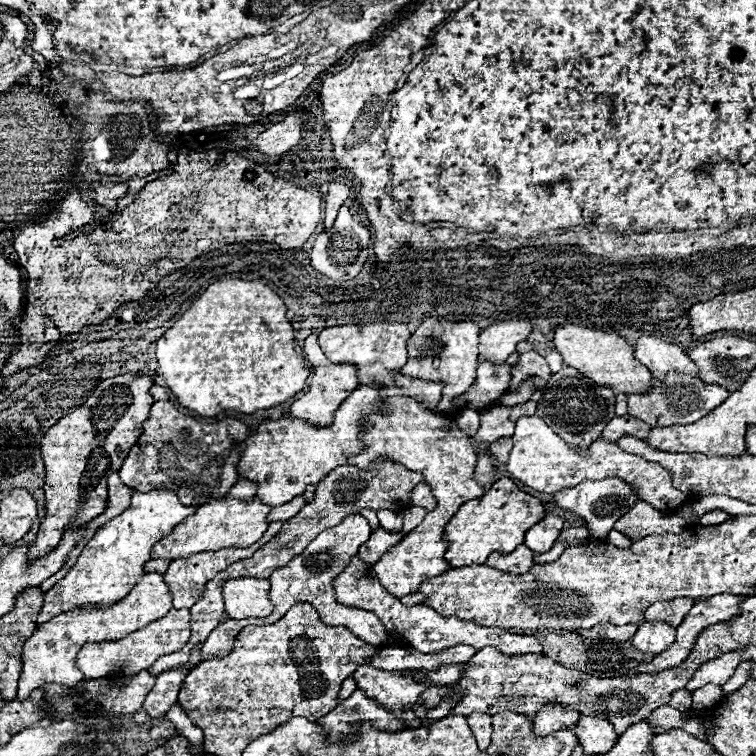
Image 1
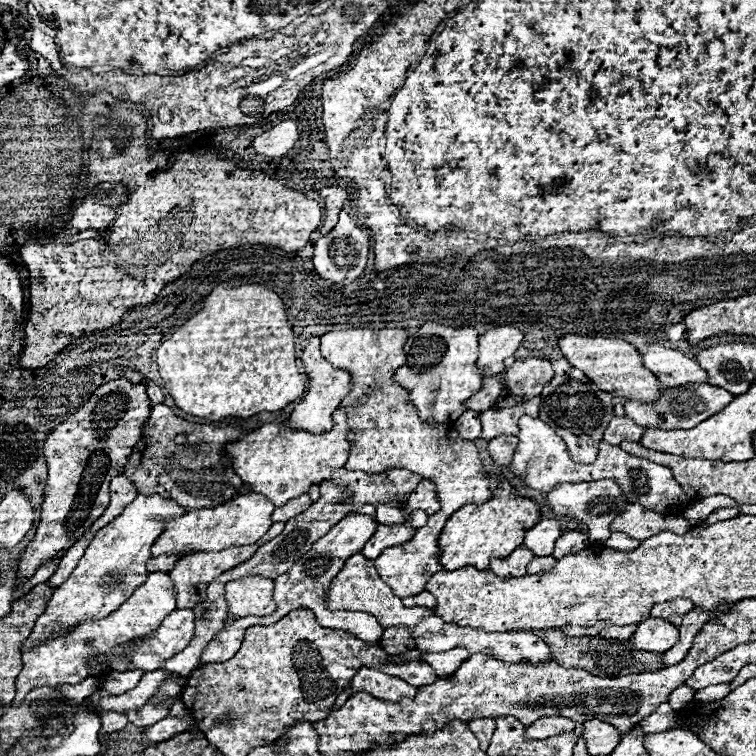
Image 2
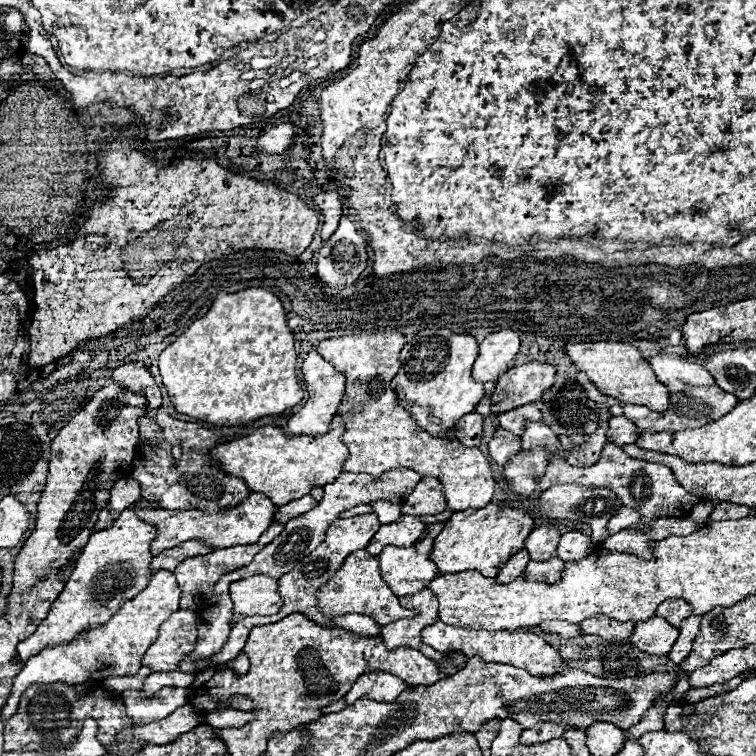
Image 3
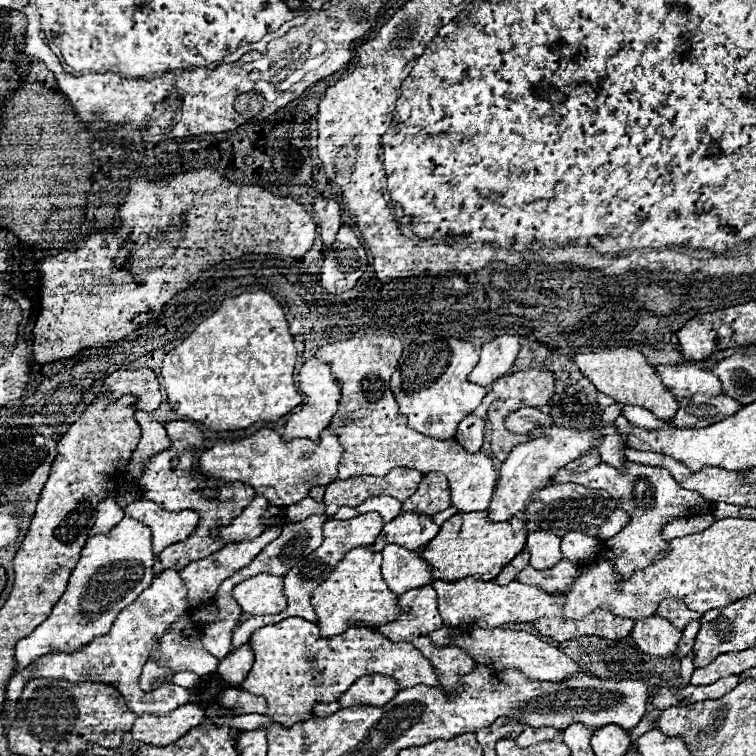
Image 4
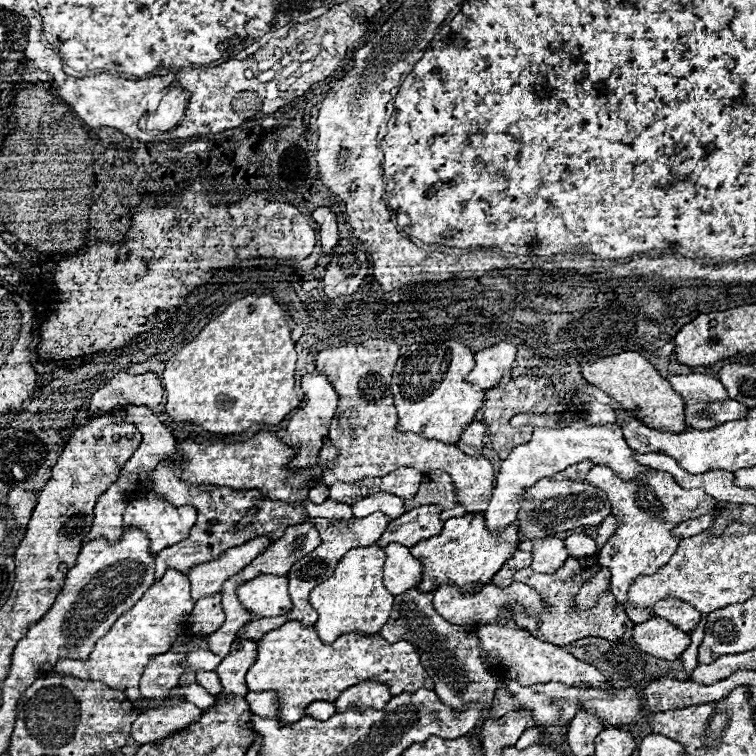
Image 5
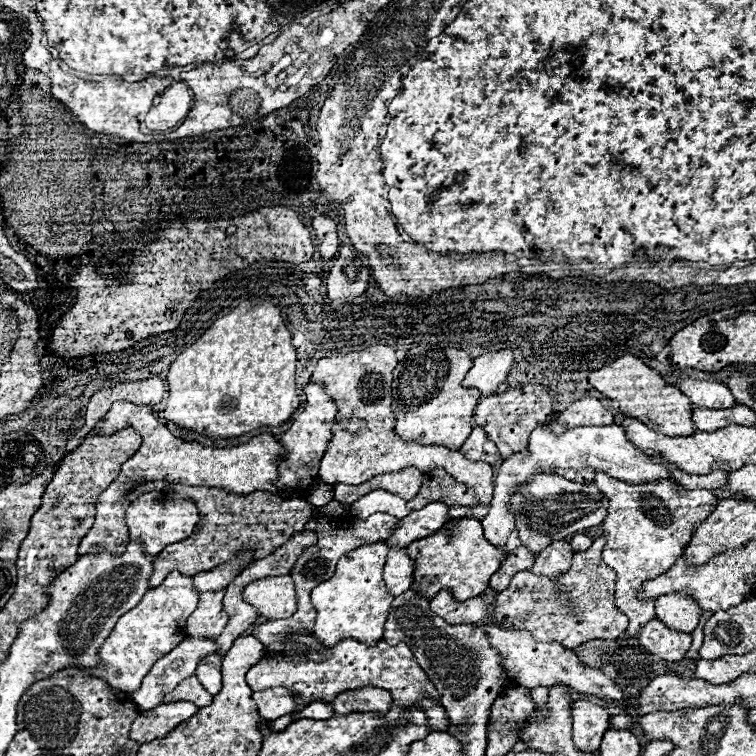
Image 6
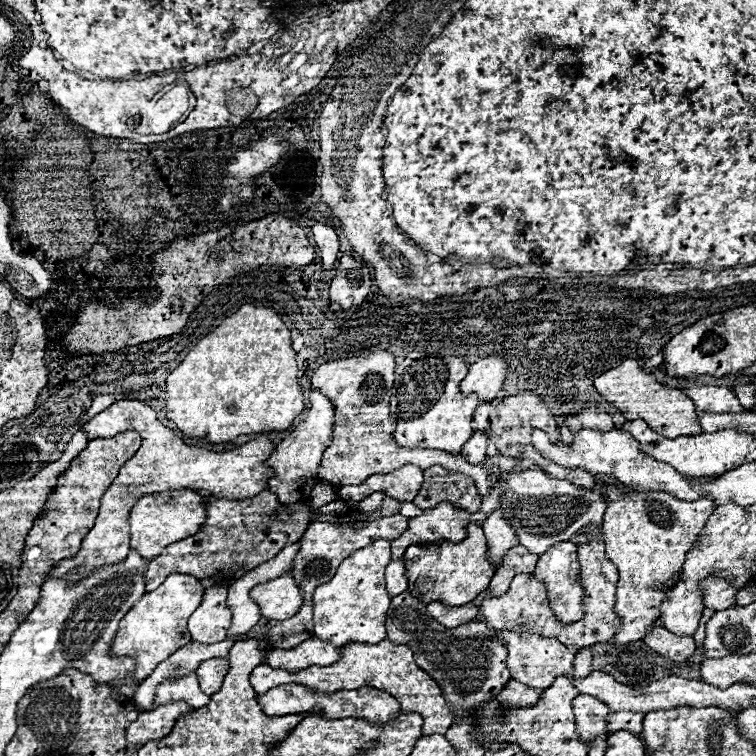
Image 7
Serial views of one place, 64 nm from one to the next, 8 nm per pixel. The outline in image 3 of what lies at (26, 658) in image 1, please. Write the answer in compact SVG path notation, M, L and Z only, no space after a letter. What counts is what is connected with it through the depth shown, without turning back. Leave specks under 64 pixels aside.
M160 570L154 572L150 584L132 600L128 600L112 618L110 622L90 628L78 634L74 640L50 646L48 650L40 650L36 656L24 662L24 668L14 678L12 694L2 708L2 718L8 718L18 708L22 692L26 692L34 684L52 684L52 682L66 682L66 684L82 684L86 680L104 680L108 676L132 676L140 668L140 660L144 650L158 638L160 624L170 618L178 610L180 602L180 586L172 572Z

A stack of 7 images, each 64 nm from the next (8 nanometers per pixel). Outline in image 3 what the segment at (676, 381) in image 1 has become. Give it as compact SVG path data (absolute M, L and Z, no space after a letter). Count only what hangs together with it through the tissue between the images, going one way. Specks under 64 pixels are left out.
M698 386L690 392L678 392L670 394L670 404L668 410L664 412L654 412L648 406L638 406L638 404L624 404L624 416L630 418L640 430L690 430L690 426L704 426L706 422L712 422L714 418L720 418L726 414L738 398L734 394L728 394L720 390L718 386Z

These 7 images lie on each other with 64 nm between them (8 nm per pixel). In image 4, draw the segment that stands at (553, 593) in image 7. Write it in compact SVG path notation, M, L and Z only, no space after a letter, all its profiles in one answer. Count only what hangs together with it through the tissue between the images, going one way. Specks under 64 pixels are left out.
M530 532L526 540L532 568L552 568L554 562L562 560L560 538L552 532Z

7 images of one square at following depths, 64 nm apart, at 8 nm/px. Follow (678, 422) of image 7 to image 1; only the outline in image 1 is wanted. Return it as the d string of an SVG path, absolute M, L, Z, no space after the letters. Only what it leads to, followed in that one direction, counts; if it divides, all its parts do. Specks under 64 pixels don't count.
M560 324L554 330L554 348L562 354L564 364L576 368L586 378L596 384L610 386L616 394L642 394L650 390L652 374L632 356L632 346L618 336L616 332L608 332L596 326L580 326L580 324Z

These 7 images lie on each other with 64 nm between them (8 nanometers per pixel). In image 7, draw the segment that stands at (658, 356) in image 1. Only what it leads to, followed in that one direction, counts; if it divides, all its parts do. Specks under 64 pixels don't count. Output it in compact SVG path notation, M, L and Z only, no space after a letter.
M692 384L684 390L696 404L700 412L738 412L742 410L742 404L734 396L732 390L724 386L702 386L702 384Z

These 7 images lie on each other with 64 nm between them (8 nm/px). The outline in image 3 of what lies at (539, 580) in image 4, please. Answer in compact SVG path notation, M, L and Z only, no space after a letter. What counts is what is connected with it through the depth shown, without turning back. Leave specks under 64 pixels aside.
M550 558L546 562L530 562L524 570L524 578L530 580L544 580L544 582L556 582L562 572L562 560Z

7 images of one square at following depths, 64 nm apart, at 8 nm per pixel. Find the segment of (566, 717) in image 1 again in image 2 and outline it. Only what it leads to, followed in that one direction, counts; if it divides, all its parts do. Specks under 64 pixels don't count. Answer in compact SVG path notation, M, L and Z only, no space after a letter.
M546 716L546 718L538 718L538 722L528 726L526 738L548 738L548 736L554 736L554 734L570 732L574 728L576 728L576 724L570 718Z

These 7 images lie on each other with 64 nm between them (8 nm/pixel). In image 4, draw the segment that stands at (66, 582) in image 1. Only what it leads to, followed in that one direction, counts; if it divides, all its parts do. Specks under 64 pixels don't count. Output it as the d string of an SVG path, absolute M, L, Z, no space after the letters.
M124 516L108 534L96 534L86 540L82 556L70 574L68 588L54 604L50 616L26 638L16 644L16 672L38 660L42 654L56 650L72 652L88 644L92 638L106 634L122 608L134 602L154 580L152 572L152 534L142 522Z

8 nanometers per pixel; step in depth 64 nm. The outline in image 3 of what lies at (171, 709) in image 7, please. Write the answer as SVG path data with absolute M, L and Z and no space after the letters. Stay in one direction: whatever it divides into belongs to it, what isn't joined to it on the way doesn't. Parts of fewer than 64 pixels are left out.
M186 704L174 710L174 714L170 714L164 720L150 722L150 724L138 724L134 728L134 736L148 744L170 744L180 734L194 730L198 724L202 724L202 720L204 718L190 704Z

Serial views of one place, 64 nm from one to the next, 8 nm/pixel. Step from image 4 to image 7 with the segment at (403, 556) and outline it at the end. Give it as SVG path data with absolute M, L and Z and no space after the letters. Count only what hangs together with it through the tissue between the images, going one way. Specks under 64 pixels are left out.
M404 558L390 560L390 564L386 566L386 590L390 596L398 596L398 594L408 590Z

